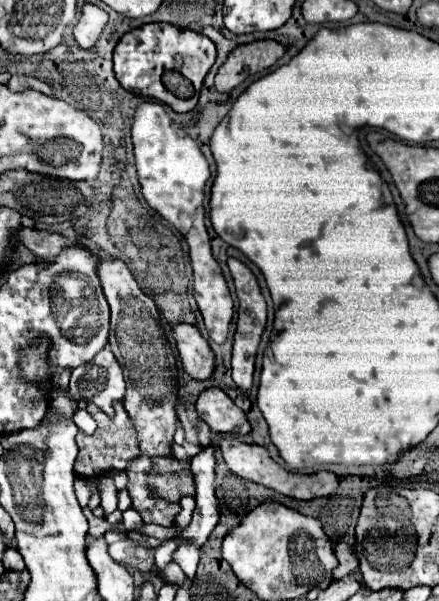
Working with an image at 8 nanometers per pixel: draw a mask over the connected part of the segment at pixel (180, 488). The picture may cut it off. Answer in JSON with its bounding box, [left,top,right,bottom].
[149,455,195,503]

